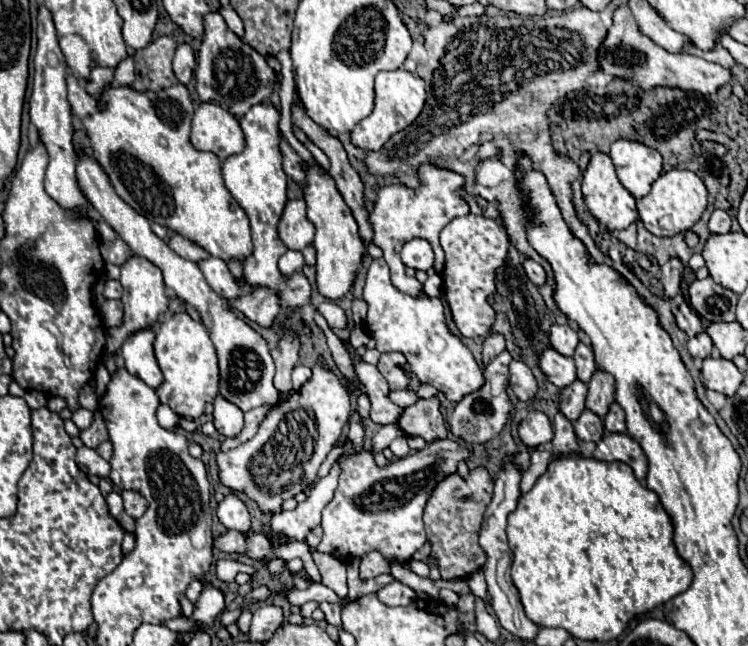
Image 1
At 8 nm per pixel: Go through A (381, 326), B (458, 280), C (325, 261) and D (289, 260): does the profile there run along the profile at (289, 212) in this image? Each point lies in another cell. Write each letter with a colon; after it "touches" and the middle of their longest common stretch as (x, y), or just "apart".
A: apart
B: apart
C: touches (309, 220)
D: touches (294, 249)

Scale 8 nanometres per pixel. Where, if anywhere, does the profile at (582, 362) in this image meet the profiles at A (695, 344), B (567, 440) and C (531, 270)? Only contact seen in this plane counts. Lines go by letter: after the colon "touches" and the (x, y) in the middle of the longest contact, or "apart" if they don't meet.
A: apart
B: apart
C: apart

